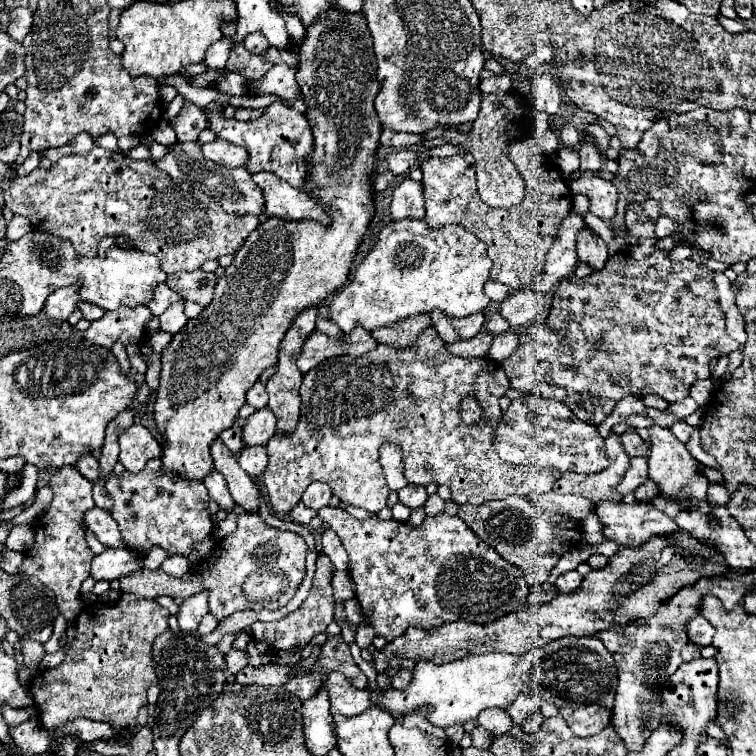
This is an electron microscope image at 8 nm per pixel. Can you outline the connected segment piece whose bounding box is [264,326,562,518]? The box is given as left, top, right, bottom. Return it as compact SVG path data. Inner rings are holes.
M432 326L422 330L416 342L406 348L378 344L378 348L360 358L338 356L320 362L316 368L304 374L300 388L300 420L294 432L288 432L286 436L272 436L266 444L268 466L264 472L264 484L274 514L280 518L288 516L290 510L300 502L306 486L314 480L326 482L332 488L332 494L342 502L376 514L386 506L388 500L388 486L378 462L378 450L386 440L400 440L404 450L404 476L408 482L422 486L432 482L446 484L452 490L452 500L456 504L470 502L478 506L488 500L502 500L508 496L550 492L554 482L562 476L560 472L548 474L548 468L508 464L500 460L492 448L494 430L502 418L498 400L506 394L508 388L508 378L498 362L486 358L460 358L450 354ZM466 396L476 396L482 406L482 418L476 424L462 422L460 402Z

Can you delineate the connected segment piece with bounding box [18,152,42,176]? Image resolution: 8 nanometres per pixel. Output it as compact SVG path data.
M32 152L32 154L22 162L22 166L18 168L18 176L28 176L32 170L36 170L36 168L40 166L40 158L42 158L40 152Z

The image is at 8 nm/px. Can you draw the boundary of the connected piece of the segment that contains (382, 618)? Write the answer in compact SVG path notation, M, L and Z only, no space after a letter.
M330 506L318 510L318 516L338 534L342 546L346 548L350 556L348 574L354 582L356 598L362 606L364 616L374 626L376 636L386 638L386 642L400 638L408 626L432 628L456 620L486 624L526 604L528 582L524 580L524 572L520 572L520 568L500 558L498 552L494 552L494 548L490 548L478 536L474 536L458 516L448 514L440 514L434 518L426 516L422 526L418 528L410 526L408 522L396 522L396 520L388 522L378 518L356 520L346 510Z

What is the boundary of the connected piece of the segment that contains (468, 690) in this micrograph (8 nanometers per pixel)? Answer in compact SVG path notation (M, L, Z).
M584 636L584 638L558 638L548 642L542 648L528 650L524 654L504 654L504 652L488 652L488 654L468 654L460 660L448 664L432 664L432 662L416 662L414 678L406 690L386 690L382 694L372 692L372 702L380 708L386 708L396 720L404 718L408 712L414 712L422 706L432 706L432 724L448 728L452 724L464 724L466 720L478 718L478 714L486 708L508 708L518 694L532 694L540 700L556 704L560 716L566 720L568 728L576 736L594 736L602 732L610 724L612 704L616 696L616 666L612 654L604 648L598 636Z

